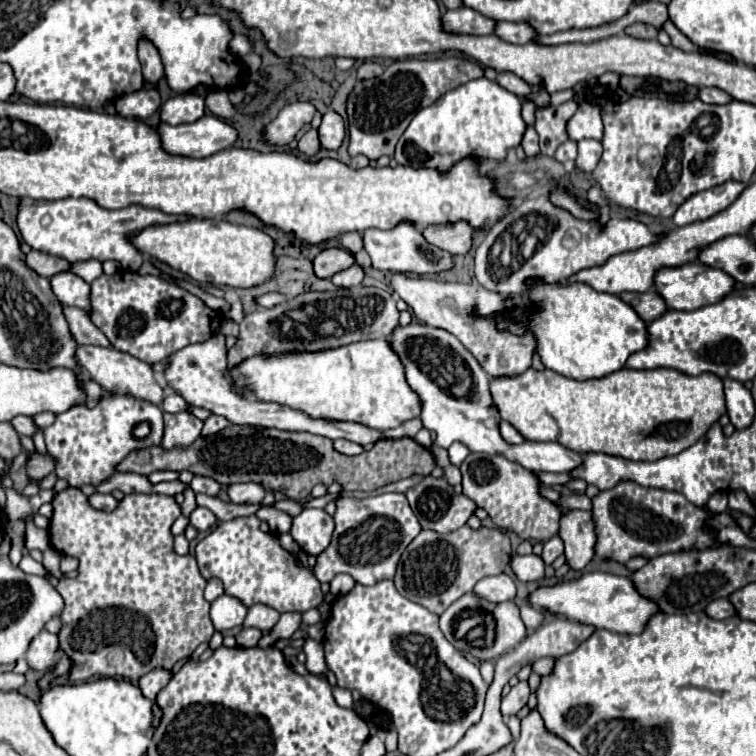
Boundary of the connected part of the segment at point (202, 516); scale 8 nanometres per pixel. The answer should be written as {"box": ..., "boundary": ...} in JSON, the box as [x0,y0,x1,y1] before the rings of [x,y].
{"box":[188,506,216,532],"boundary":[[[202,506],[194,508],[194,512],[188,516],[188,520],[200,532],[206,532],[206,530],[210,530],[216,524],[216,516],[208,508],[202,508]]]}

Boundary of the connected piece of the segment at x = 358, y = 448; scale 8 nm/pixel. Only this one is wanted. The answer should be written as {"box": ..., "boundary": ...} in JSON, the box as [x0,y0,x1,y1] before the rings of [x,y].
{"box":[334,440,364,456],"boundary":[[[336,440],[334,442],[334,448],[338,448],[338,452],[348,454],[348,456],[354,456],[354,454],[364,452],[364,446],[362,444],[356,444],[356,442],[350,442],[350,440]]]}

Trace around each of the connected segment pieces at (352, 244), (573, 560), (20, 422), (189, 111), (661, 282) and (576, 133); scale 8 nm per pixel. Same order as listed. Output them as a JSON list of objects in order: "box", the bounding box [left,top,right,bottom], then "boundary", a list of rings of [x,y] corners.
[{"box":[340,232,362,254],"boundary":[[[346,232],[340,236],[340,242],[346,250],[350,250],[352,254],[356,254],[358,250],[362,250],[362,238],[358,232]]]},{"box":[558,510,594,570],"boundary":[[[568,510],[560,518],[558,536],[564,540],[566,558],[574,570],[582,570],[594,558],[594,522],[586,510]]]},{"box":[10,416,36,436],"boundary":[[[14,416],[14,420],[10,420],[10,424],[18,434],[26,434],[26,436],[32,436],[36,430],[36,424],[32,422],[30,416]]]},{"box":[160,94,204,124],"boundary":[[[176,94],[170,100],[164,102],[160,110],[160,118],[166,124],[186,124],[186,122],[196,122],[198,118],[204,116],[204,98],[196,94]]]},{"box":[654,260,734,310],"boundary":[[[696,260],[696,262],[676,266],[676,268],[668,268],[668,266],[660,268],[654,276],[654,288],[670,308],[698,310],[702,306],[708,306],[708,304],[722,300],[728,292],[732,292],[734,280],[730,280],[730,276],[726,276],[726,272],[718,272],[718,268],[706,268],[704,264],[700,264]]]},{"box":[566,102,602,142],"boundary":[[[582,102],[576,114],[568,120],[566,134],[570,140],[576,140],[576,142],[584,138],[602,140],[602,118],[600,118],[598,106],[592,102]]]}]

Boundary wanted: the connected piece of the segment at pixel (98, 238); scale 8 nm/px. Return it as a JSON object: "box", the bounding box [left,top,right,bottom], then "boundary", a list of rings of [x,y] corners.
{"box":[18,198,190,272],"boundary":[[[88,198],[34,202],[30,206],[20,206],[18,212],[20,234],[24,242],[30,244],[34,250],[50,252],[52,256],[66,256],[66,260],[70,262],[118,260],[124,270],[132,270],[132,272],[136,272],[142,266],[144,256],[130,240],[148,226],[162,226],[184,220],[190,220],[190,216],[172,216],[138,204],[120,210],[108,210]]]}

